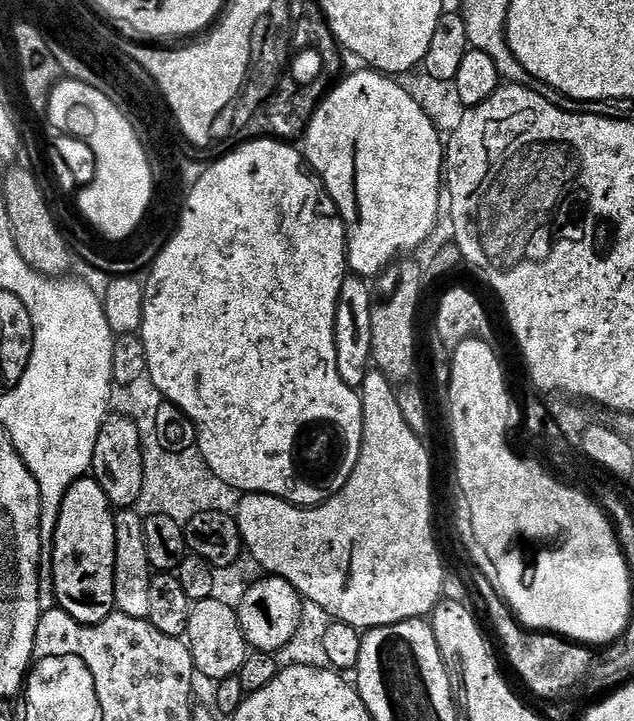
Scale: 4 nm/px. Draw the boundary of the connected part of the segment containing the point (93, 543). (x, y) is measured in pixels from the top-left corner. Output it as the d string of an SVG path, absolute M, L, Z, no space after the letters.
M81 478L75 480L73 484L66 490L64 501L60 507L58 514L58 522L56 523L56 536L52 539L50 549L52 555L52 588L56 591L56 600L59 611L70 614L70 618L79 622L79 624L101 624L104 619L113 615L116 608L116 595L114 594L114 574L116 573L116 521L114 519L113 505L109 504L106 494L102 490L99 483L94 478Z

